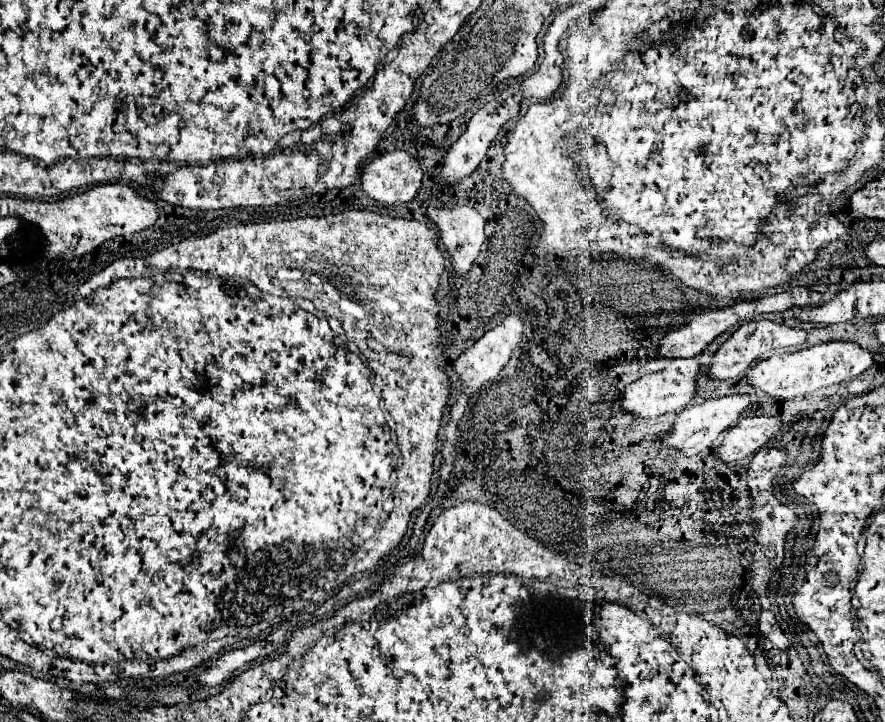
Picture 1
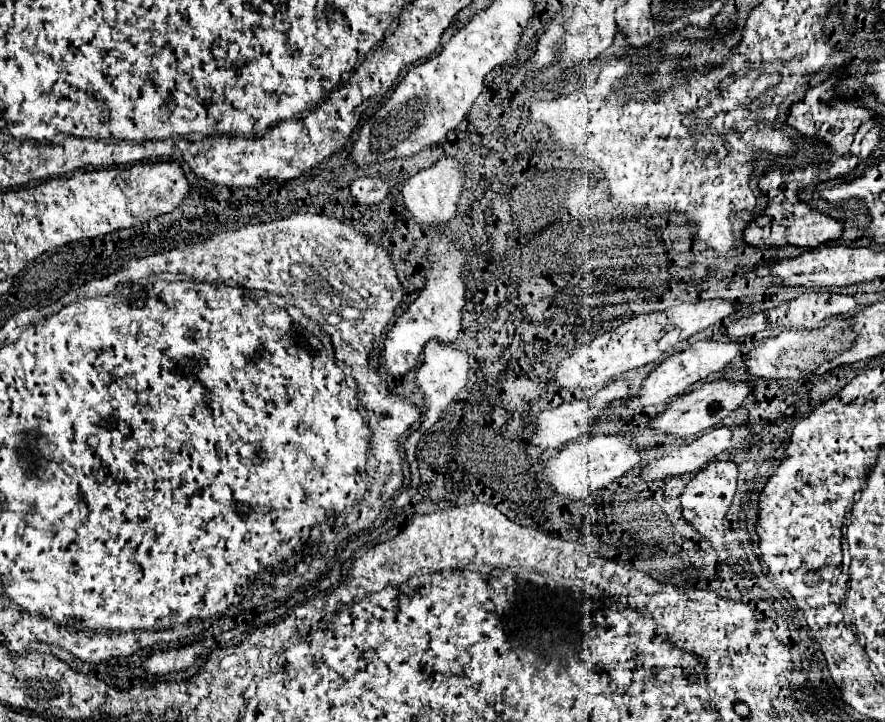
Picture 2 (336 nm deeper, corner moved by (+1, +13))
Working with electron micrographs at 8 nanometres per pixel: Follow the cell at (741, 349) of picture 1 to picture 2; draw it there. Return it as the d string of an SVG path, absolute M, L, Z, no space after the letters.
M702 340L702 342L694 342L688 350L678 352L668 356L664 362L660 362L660 366L656 366L646 380L642 382L640 392L626 402L626 408L638 410L638 408L646 408L646 406L654 406L654 404L662 404L668 402L674 396L680 396L682 392L686 392L686 388L690 388L692 384L708 378L710 374L722 370L724 366L728 366L728 362L740 352L740 344L732 342L732 340Z

